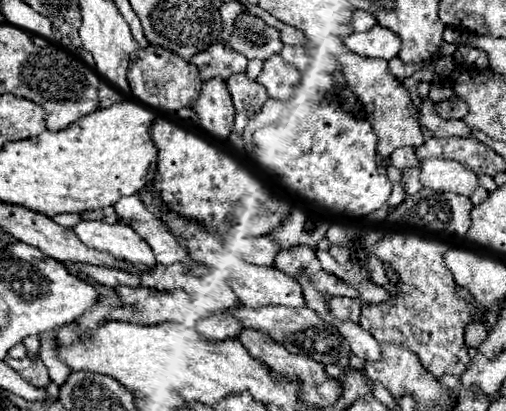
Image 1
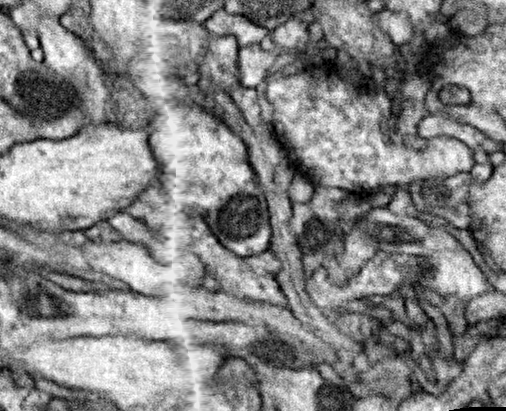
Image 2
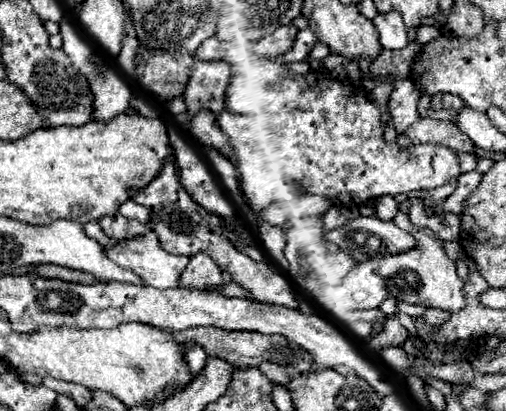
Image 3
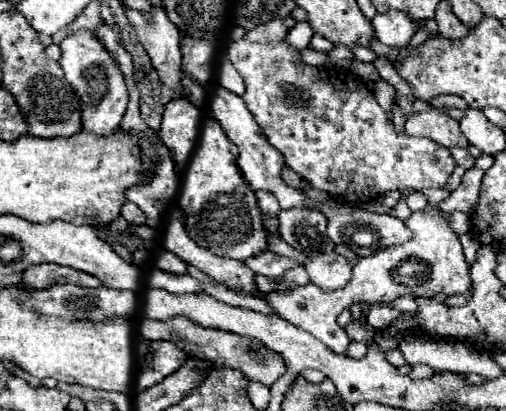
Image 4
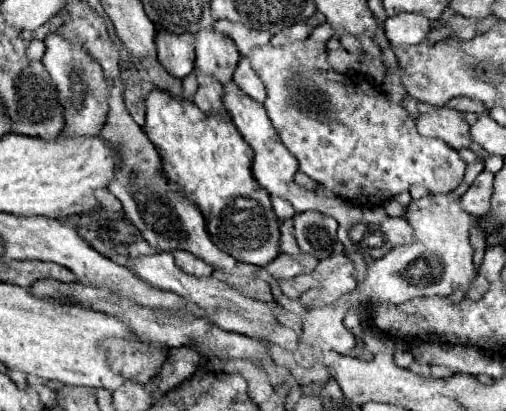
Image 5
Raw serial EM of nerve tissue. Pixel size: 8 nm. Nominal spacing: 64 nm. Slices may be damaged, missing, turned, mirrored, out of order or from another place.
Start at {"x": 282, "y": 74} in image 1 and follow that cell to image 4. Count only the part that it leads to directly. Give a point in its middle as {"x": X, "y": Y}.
{"x": 274, "y": 31}

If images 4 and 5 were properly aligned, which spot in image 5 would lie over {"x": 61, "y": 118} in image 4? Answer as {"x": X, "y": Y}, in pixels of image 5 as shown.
{"x": 48, "y": 115}

